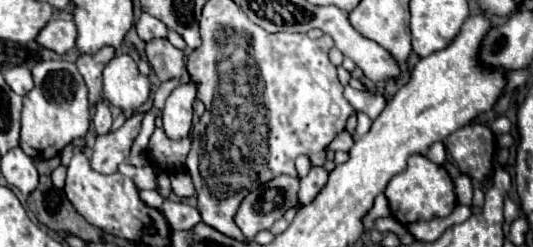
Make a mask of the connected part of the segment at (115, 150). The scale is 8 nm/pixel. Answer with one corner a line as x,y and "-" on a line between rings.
136,112
132,118
128,118
124,122
124,126
116,132
108,132
96,138
94,144
94,154
92,154
92,168
100,174
112,174
120,162
126,160
126,156
130,154
130,146
136,140
138,132
140,132
140,124
142,124
144,112

